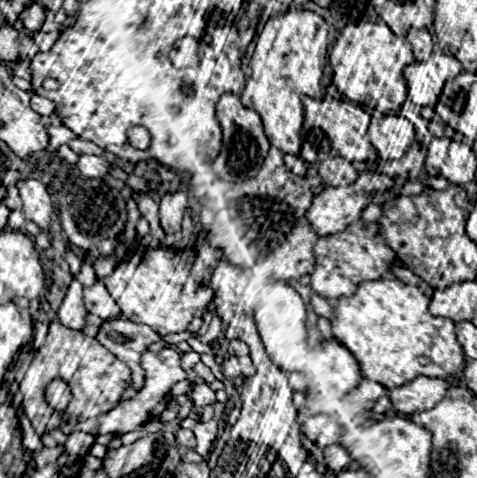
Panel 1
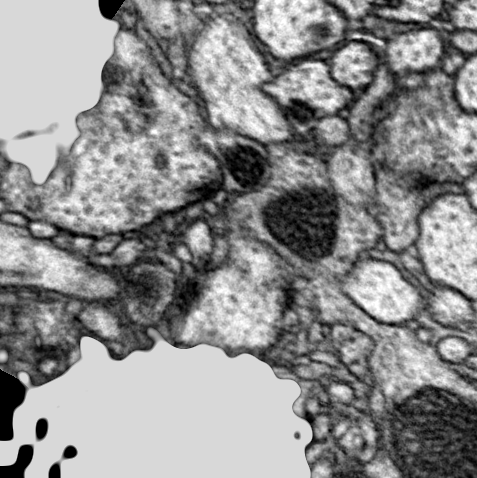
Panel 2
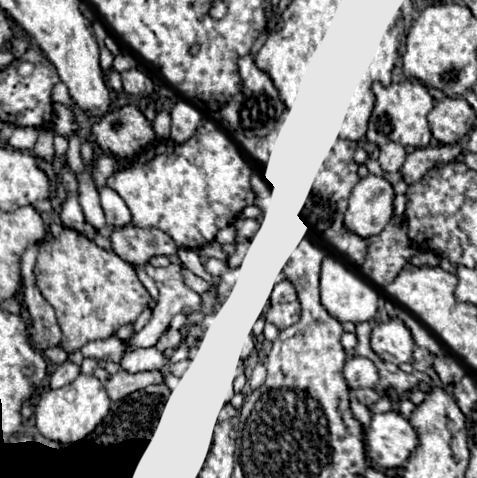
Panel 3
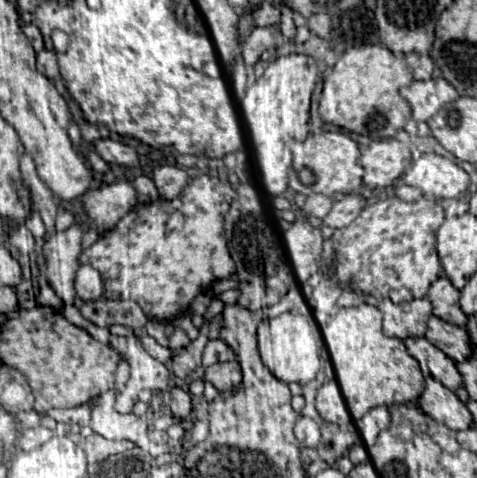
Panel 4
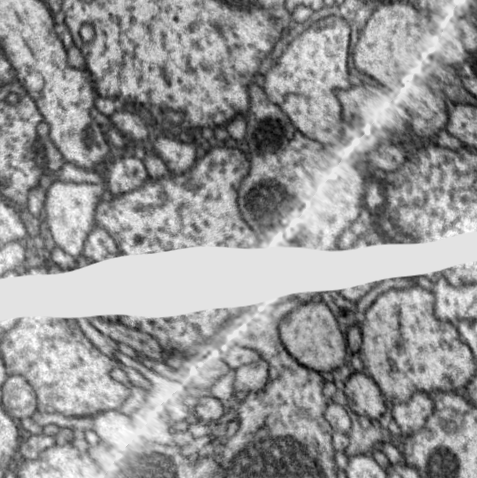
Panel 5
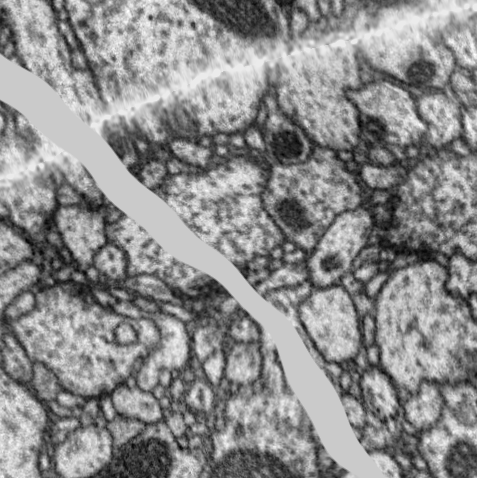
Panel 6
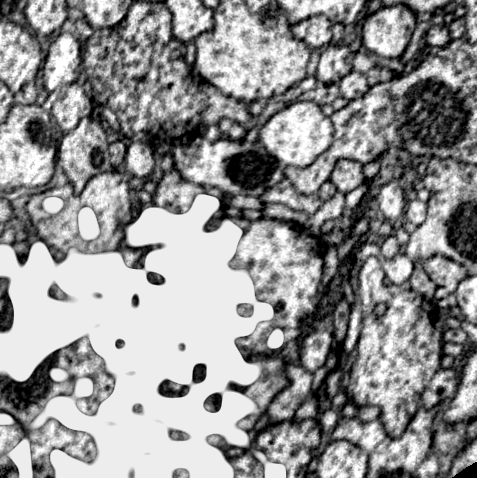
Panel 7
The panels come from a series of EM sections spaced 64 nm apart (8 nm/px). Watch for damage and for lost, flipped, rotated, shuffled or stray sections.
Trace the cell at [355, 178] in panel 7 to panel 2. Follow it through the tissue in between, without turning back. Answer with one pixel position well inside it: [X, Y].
[360, 347]

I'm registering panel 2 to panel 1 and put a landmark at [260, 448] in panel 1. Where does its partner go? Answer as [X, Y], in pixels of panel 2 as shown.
[416, 398]

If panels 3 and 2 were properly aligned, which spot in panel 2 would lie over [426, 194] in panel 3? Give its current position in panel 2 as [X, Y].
[389, 137]

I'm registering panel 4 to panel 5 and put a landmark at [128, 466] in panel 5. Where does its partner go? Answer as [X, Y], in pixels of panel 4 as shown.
[112, 469]

